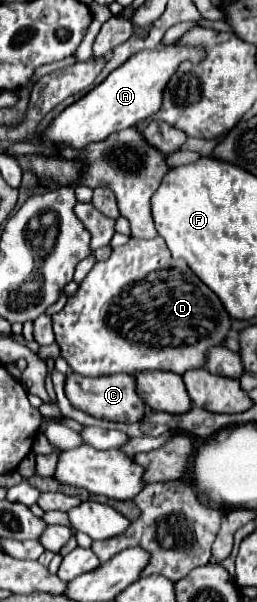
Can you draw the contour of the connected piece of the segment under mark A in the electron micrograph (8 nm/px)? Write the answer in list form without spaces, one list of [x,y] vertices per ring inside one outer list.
[[[180,43],[164,45],[162,49],[138,51],[122,67],[114,69],[98,87],[86,93],[82,99],[66,107],[52,125],[44,131],[44,139],[52,145],[68,143],[70,147],[86,147],[90,143],[106,139],[110,133],[122,131],[126,127],[138,125],[140,121],[150,119],[162,107],[162,91],[180,63],[200,63],[204,59],[204,47],[190,47]]]

